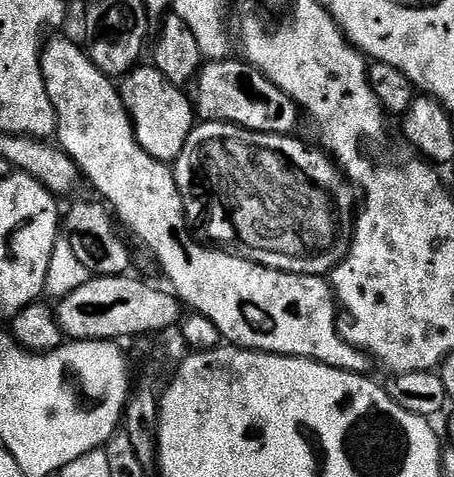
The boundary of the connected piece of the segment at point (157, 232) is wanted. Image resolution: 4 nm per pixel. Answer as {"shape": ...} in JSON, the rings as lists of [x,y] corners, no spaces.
{"shape":[[[53,36],[44,41],[41,50],[41,74],[47,94],[55,106],[57,115],[56,143],[61,151],[77,163],[82,177],[93,183],[100,199],[111,209],[112,215],[122,225],[129,227],[128,235],[138,240],[157,259],[163,275],[169,279],[172,289],[182,305],[189,304],[198,316],[211,318],[219,330],[222,341],[254,352],[267,352],[275,356],[296,356],[298,360],[316,360],[344,372],[368,373],[371,361],[365,353],[351,346],[341,335],[339,305],[334,297],[330,281],[325,276],[304,276],[294,272],[280,272],[262,264],[253,264],[241,256],[206,246],[195,239],[187,223],[187,209],[181,198],[181,190],[168,163],[151,158],[143,146],[139,146],[133,132],[133,122],[121,98],[118,85],[102,74],[89,60],[89,54],[80,43],[65,36]]]}

